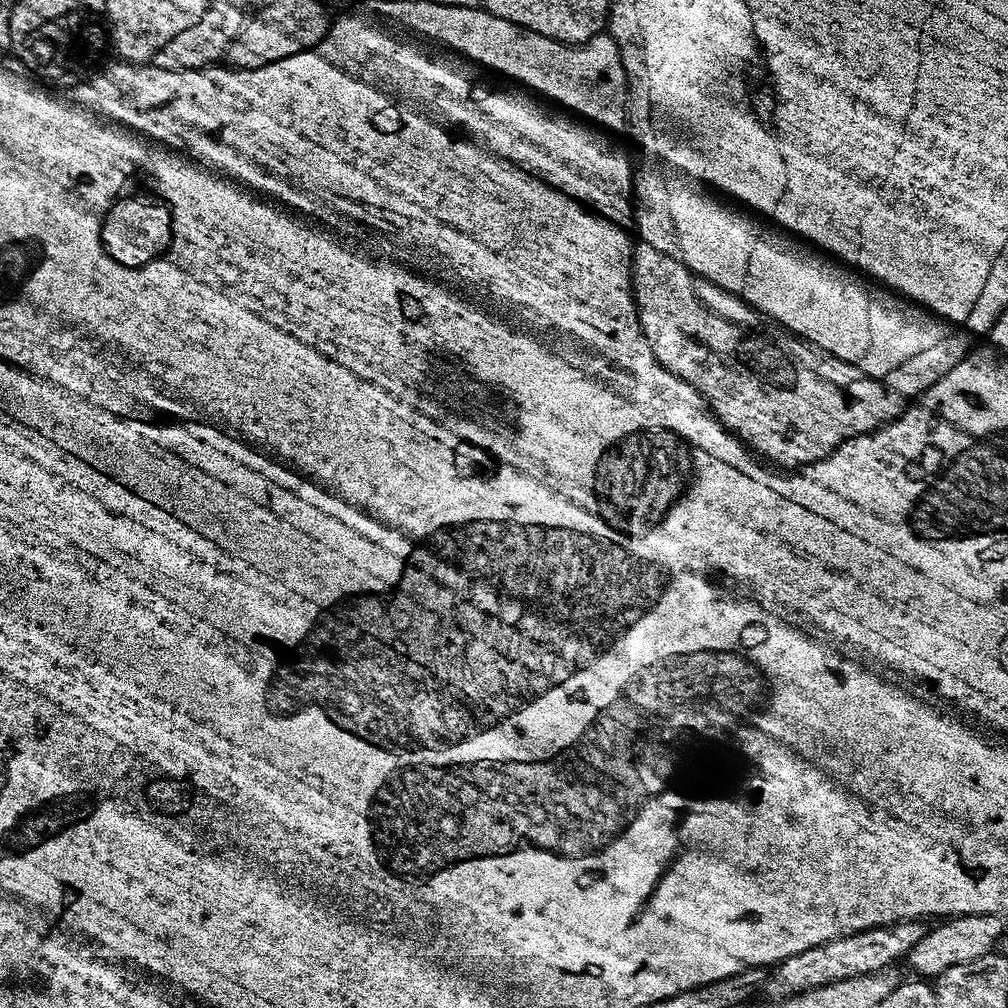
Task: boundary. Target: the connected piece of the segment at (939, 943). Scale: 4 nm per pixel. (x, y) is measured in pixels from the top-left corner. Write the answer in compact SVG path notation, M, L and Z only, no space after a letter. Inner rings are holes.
M974 914L973 916L953 916L941 919L929 927L926 934L910 950L906 964L913 968L920 978L941 976L950 966L958 966L962 962L974 962L974 958L993 955L997 951L1000 939L1006 934L1004 916L994 914Z

